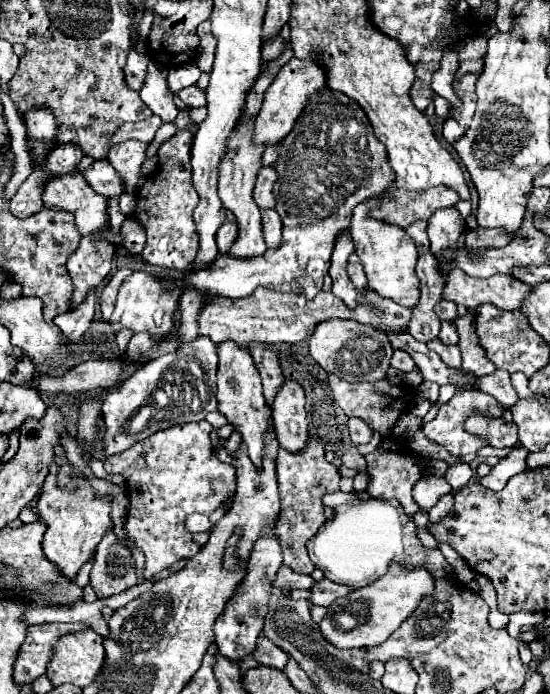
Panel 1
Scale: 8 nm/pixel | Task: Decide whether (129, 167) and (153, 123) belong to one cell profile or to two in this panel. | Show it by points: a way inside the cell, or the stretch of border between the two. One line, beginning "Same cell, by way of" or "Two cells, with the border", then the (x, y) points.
Two cells, with the border (111, 145), (116, 145), (117, 143), (125, 142), (129, 139), (136, 139), (141, 140), (142, 142), (150, 143)

